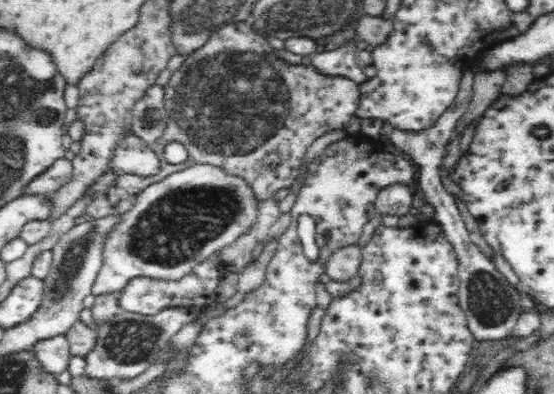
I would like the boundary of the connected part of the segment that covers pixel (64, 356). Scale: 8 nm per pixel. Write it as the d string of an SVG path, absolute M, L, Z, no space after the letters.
M65 334L39 339L32 348L35 351L35 356L39 358L39 362L43 364L45 371L59 375L68 368L72 355Z

